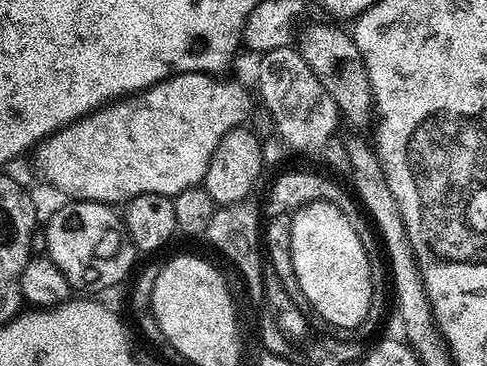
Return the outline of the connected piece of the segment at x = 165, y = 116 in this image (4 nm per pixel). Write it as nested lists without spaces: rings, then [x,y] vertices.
[[[178,73],[175,77],[169,77],[167,80],[151,85],[144,89],[142,93],[136,93],[130,97],[122,98],[110,105],[104,105],[102,109],[97,109],[87,117],[75,121],[71,125],[66,125],[63,129],[51,134],[46,141],[38,146],[39,165],[43,168],[45,176],[51,180],[51,185],[55,189],[60,189],[64,193],[64,198],[74,199],[76,201],[101,201],[104,205],[114,206],[115,201],[126,203],[131,198],[142,193],[166,193],[174,195],[185,191],[186,189],[196,188],[202,182],[209,159],[213,151],[217,151],[217,143],[229,135],[229,131],[240,128],[250,118],[253,102],[251,102],[253,93],[246,89],[239,81],[226,81],[223,75],[212,75],[209,73]]]

